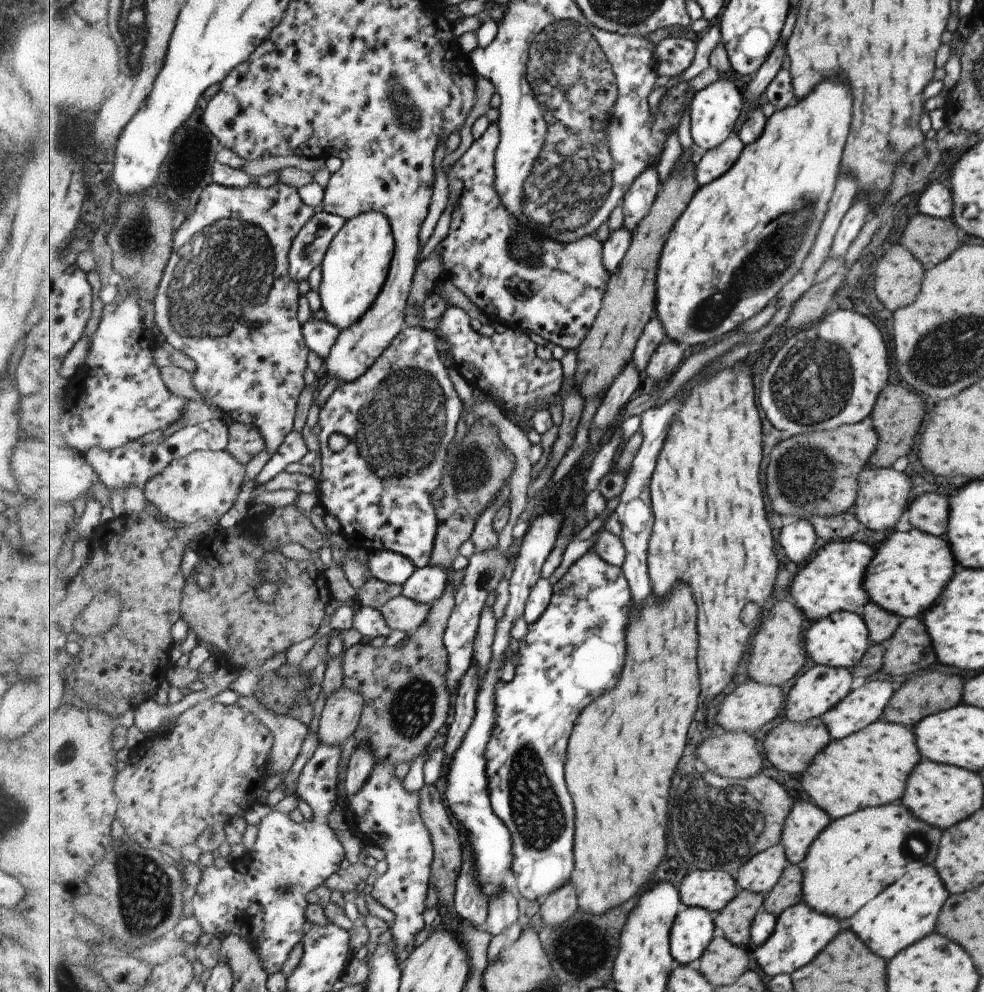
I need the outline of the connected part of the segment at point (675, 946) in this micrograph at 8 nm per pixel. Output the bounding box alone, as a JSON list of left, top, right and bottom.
[671,907,715,964]

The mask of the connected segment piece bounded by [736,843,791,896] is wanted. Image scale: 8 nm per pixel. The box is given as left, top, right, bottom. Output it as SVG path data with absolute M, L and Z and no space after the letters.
M782 843L760 852L739 870L736 880L742 889L767 896L791 864Z

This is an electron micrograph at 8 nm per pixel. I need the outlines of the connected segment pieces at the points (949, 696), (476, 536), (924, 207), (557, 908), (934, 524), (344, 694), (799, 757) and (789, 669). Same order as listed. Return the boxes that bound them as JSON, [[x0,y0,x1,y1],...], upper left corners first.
[[881,670,964,730],[470,483,511,553],[916,180,951,219],[542,882,579,927],[906,492,948,538],[319,687,365,746],[763,717,831,774],[746,598,807,687]]

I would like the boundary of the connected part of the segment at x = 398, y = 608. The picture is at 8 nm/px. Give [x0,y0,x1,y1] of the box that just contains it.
[381,595,431,634]

